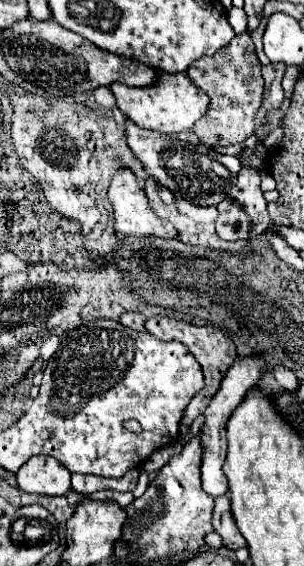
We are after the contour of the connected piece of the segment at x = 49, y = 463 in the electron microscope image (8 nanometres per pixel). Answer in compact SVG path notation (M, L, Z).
M36 455L16 473L18 487L38 495L66 495L70 491L70 471L52 455Z

